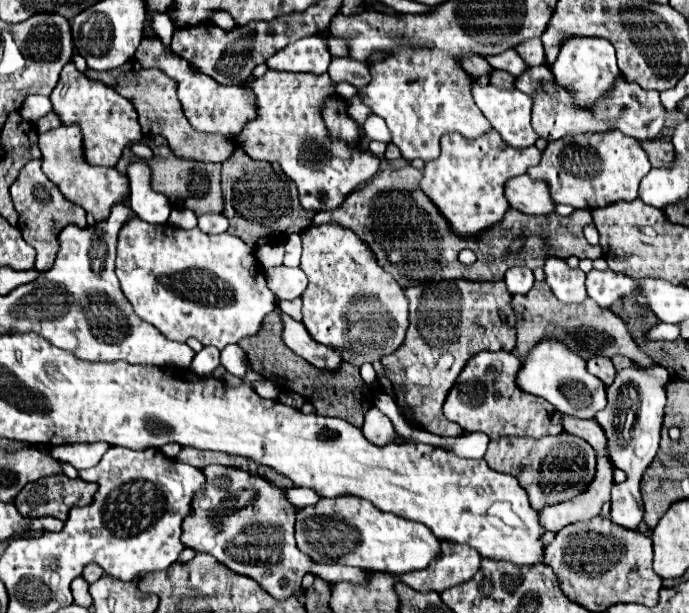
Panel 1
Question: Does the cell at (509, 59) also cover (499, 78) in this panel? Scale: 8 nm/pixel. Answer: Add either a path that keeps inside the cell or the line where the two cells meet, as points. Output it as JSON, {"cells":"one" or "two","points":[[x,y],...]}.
{"cells":"two","points":[[493,69],[505,70],[506,72],[509,72],[510,74],[512,74],[512,76],[515,77]]}

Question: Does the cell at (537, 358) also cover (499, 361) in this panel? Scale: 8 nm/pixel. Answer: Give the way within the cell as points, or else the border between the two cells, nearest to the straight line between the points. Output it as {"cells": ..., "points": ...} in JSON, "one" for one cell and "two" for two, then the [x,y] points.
{"cells":"two","points":[[519,357],[521,366],[514,380],[516,386],[522,392],[544,398],[558,412],[561,412],[561,415]]}

